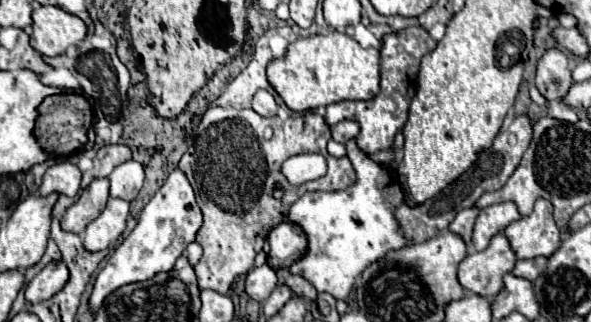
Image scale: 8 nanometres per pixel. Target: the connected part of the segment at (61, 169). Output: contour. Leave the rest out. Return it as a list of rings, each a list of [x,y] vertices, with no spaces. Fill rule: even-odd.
[[[70,161],[56,163],[46,169],[40,185],[40,195],[48,197],[50,193],[60,193],[60,195],[76,197],[80,189],[80,179],[82,179],[82,173],[76,165],[72,165]]]

